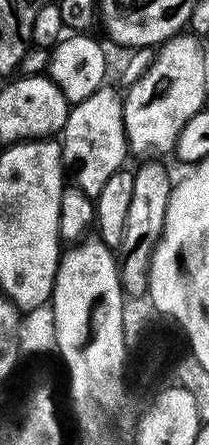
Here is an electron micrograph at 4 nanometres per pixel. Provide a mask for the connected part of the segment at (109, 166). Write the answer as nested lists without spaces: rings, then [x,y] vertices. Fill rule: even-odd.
[[[102,85],[87,101],[79,101],[69,108],[69,116],[65,128],[59,132],[61,158],[77,170],[76,186],[95,197],[103,185],[107,185],[107,177],[111,173],[122,170],[126,166],[127,144],[125,141],[125,109],[120,94]]]

